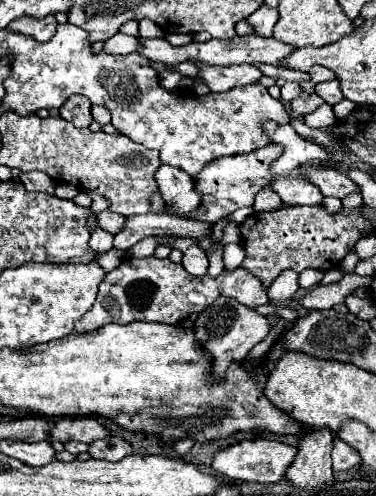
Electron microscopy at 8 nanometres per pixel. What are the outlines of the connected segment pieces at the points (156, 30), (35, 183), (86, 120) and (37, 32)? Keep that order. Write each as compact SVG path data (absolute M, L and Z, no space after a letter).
M144 19L144 21L140 21L138 37L142 37L142 39L146 39L146 37L164 37L164 31L154 21Z
M28 171L28 173L20 173L20 181L24 183L24 187L28 191L44 191L48 195L54 193L54 179L50 179L46 173L42 171Z
M72 95L60 109L60 117L72 123L74 127L88 127L92 123L92 113L90 113L92 103L82 97L82 95Z
M48 15L44 19L14 19L6 29L14 33L28 35L36 41L48 41L56 31L56 17Z

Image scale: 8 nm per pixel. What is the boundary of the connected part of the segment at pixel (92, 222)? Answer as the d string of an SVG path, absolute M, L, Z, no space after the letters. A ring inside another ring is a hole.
M94 216L88 218L88 225L90 225L91 239L89 241L90 247L96 253L105 253L113 247L114 237L106 231L102 231L99 227L96 227L96 219Z

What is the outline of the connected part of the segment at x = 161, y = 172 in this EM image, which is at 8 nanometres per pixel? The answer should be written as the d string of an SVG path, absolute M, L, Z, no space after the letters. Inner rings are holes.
M162 165L154 177L168 211L190 213L200 205L200 193L194 191L194 179L186 171Z

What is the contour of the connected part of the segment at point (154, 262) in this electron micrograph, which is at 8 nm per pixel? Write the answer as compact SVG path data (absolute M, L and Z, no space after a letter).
M130 257L124 263L120 263L120 267L106 273L92 309L82 319L78 319L74 327L78 333L86 333L106 323L126 325L134 321L154 321L154 323L178 325L182 319L188 319L188 315L204 311L218 297L238 299L242 305L252 309L268 303L264 285L258 279L252 279L252 275L248 275L248 271L244 271L242 267L238 267L234 273L222 273L212 279L206 275L192 277L190 273L186 273L182 265L176 265L170 259Z

